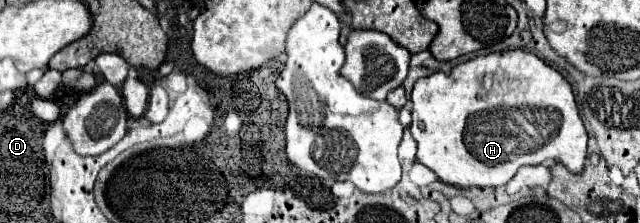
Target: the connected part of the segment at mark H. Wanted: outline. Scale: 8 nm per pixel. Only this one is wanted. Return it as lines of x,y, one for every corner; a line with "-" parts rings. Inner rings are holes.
526,50
476,56
450,72
420,78
412,90
412,104
410,132
418,142
418,162
434,170
442,182
462,188
504,186
520,166
540,164
546,152
528,152
528,128
550,128
554,120
566,120
570,136
582,136
584,128
570,84

